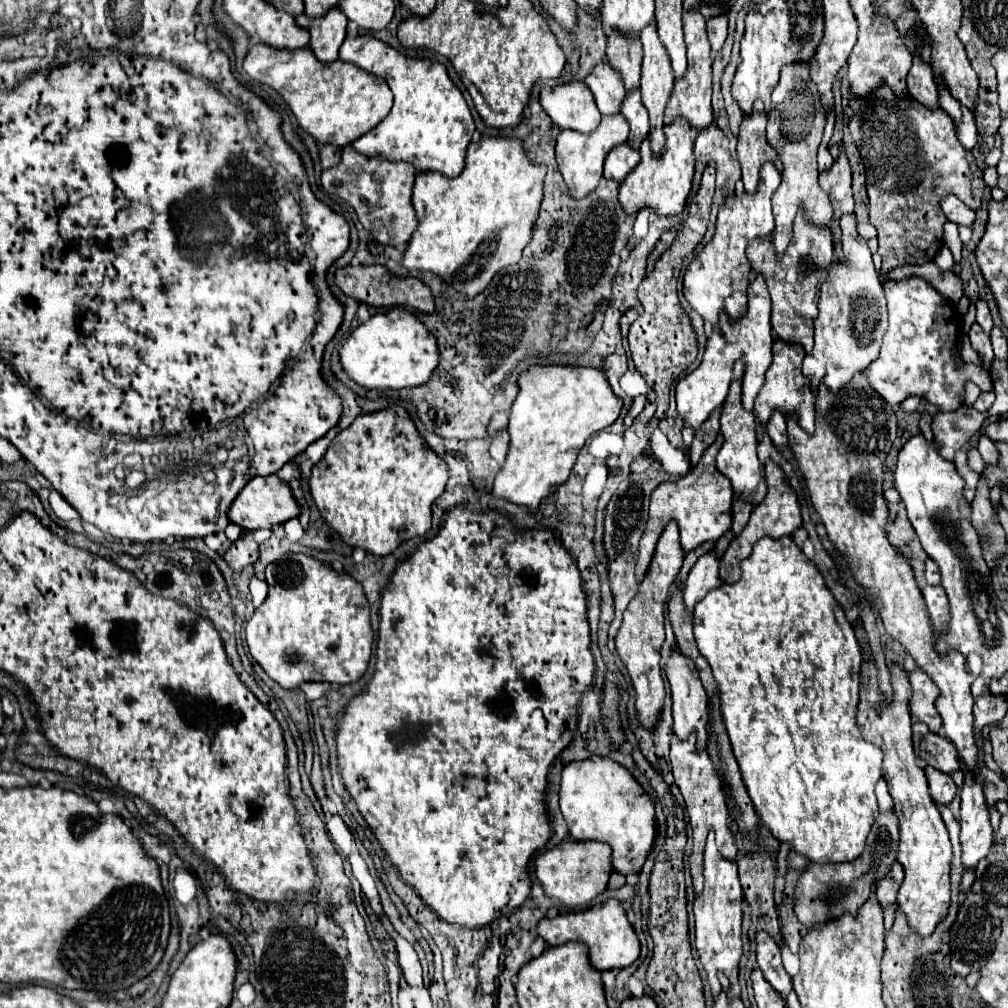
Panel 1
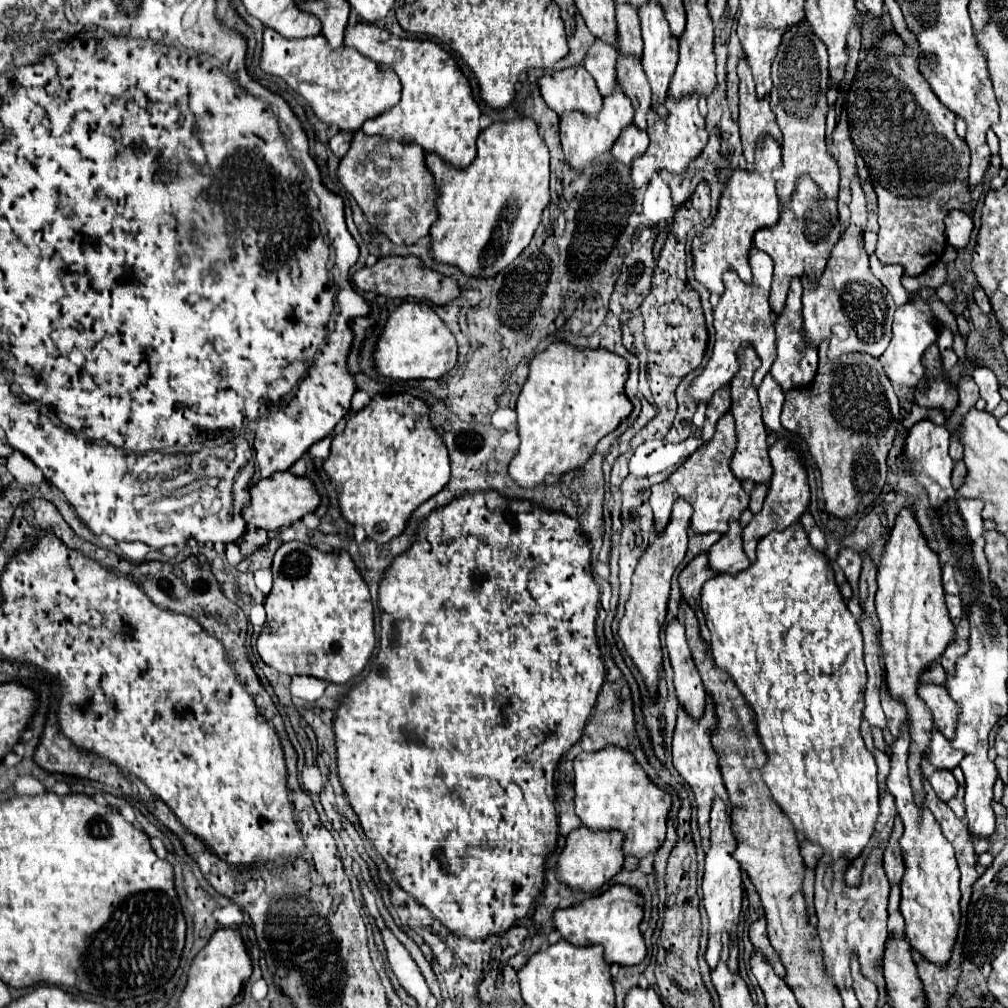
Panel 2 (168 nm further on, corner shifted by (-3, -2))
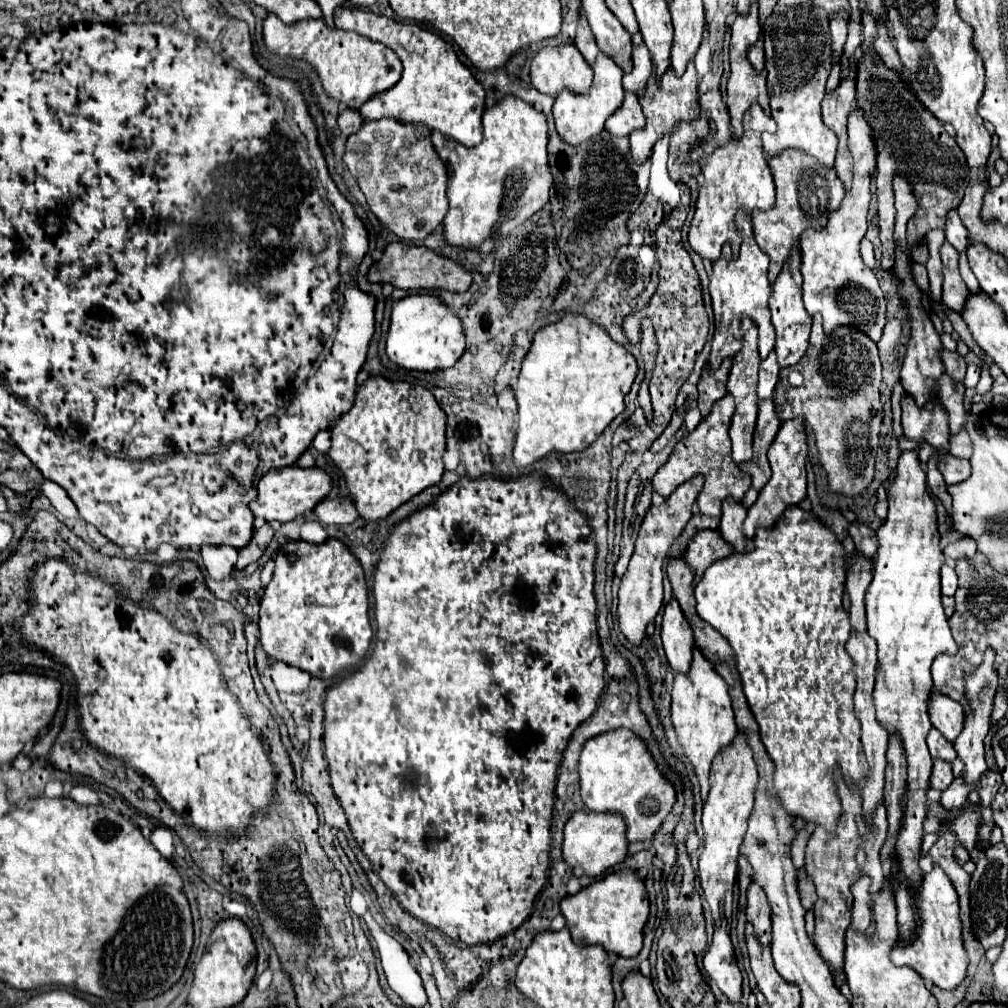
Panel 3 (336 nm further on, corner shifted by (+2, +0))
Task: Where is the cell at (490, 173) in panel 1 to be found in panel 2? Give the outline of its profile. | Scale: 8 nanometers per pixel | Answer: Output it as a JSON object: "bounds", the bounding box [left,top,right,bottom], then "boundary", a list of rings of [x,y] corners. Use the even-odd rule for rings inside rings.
{"bounds":[427,117,549,277],"boundary":[[[529,117],[499,121],[481,131],[477,139],[477,157],[465,171],[445,167],[437,155],[427,155],[427,167],[435,175],[441,197],[435,207],[439,211],[437,223],[431,227],[431,253],[435,261],[457,265],[465,275],[493,277],[503,271],[531,241],[541,213],[549,203],[549,149],[537,131],[537,123]]]}

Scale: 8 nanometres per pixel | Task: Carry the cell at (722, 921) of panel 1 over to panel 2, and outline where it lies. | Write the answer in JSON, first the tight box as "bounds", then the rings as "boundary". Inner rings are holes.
{"bounds":[703,799,743,971],"boundary":[[[721,799],[713,801],[711,807],[711,845],[705,853],[705,873],[703,873],[703,903],[709,915],[709,947],[707,947],[707,963],[709,967],[715,967],[721,955],[721,933],[727,931],[731,939],[731,953],[729,953],[729,969],[737,971],[737,939],[735,929],[741,913],[741,899],[743,899],[743,885],[741,885],[741,869],[739,863],[733,859],[735,851],[735,835],[731,829],[731,817],[727,813],[727,807]]]}

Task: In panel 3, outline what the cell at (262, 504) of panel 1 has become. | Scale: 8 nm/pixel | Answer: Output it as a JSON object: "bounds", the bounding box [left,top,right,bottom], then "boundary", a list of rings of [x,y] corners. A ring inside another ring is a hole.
{"bounds":[250,465,332,523],"boundary":[[[296,465],[284,469],[270,469],[258,483],[258,497],[256,501],[250,503],[250,511],[254,513],[254,517],[286,523],[310,513],[314,505],[318,505],[330,493],[330,489],[332,489],[330,475],[324,473],[322,469],[316,467],[302,469]]]}

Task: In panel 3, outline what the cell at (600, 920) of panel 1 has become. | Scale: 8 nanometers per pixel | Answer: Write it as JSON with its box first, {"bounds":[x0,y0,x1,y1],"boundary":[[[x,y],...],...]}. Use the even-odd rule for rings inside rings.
{"bounds":[560,869,648,957],"boundary":[[[622,869],[580,889],[576,895],[564,897],[560,901],[560,913],[576,945],[596,943],[618,957],[636,957],[642,949],[642,927],[648,921],[648,905],[648,893],[636,871]]]}

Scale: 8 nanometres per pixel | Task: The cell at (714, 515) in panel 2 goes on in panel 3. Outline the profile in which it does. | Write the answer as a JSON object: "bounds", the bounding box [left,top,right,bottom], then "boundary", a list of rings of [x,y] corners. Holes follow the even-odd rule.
{"bounds":[652,395,750,517],"boundary":[[[730,395],[716,401],[710,415],[704,417],[704,421],[674,447],[668,463],[662,465],[662,469],[658,469],[658,473],[652,481],[656,493],[660,493],[664,499],[668,499],[668,495],[678,485],[682,485],[690,477],[702,475],[704,477],[704,489],[700,491],[700,495],[696,499],[698,511],[702,515],[720,517],[720,507],[722,507],[722,501],[726,497],[734,497],[734,501],[742,501],[744,493],[750,489],[750,475],[740,471],[740,467],[730,457],[730,445],[732,443],[728,437],[728,427],[730,427],[732,413],[734,413],[734,401]]]}

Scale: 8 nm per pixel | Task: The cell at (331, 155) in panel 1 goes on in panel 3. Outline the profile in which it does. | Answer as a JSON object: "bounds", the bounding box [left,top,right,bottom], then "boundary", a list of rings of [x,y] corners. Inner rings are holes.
{"bounds":[338,109,362,137],"boundary":[[[344,109],[340,115],[338,115],[338,129],[344,137],[350,137],[354,135],[362,125],[362,117],[358,111],[354,109]]]}

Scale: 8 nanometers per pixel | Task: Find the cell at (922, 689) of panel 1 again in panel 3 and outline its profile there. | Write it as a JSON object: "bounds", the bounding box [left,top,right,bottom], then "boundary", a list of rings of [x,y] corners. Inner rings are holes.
{"bounds":[928,693,964,741],"boundary":[[[932,693],[930,701],[928,701],[928,713],[930,713],[932,725],[948,741],[954,741],[960,735],[962,723],[964,723],[964,709],[958,701],[954,701],[942,693]]]}

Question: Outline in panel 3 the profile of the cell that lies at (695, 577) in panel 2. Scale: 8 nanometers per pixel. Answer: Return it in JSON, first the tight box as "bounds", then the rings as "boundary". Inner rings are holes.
{"bounds":[684,531,732,587],"boundary":[[[698,531],[696,537],[688,543],[688,549],[684,553],[684,561],[688,563],[688,567],[694,571],[694,581],[692,587],[702,579],[704,571],[718,559],[724,559],[732,555],[732,549],[728,549],[728,545],[724,545],[724,541],[720,541],[720,533],[718,531]]]}

